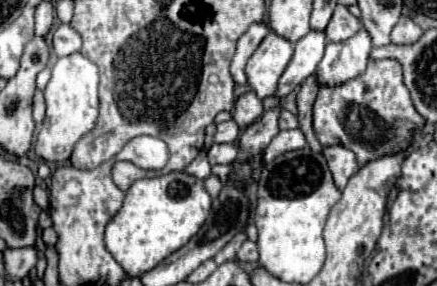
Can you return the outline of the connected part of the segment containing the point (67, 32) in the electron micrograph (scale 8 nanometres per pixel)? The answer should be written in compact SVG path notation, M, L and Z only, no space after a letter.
M60 24L54 32L54 52L56 56L68 56L82 48L80 34L70 24Z

